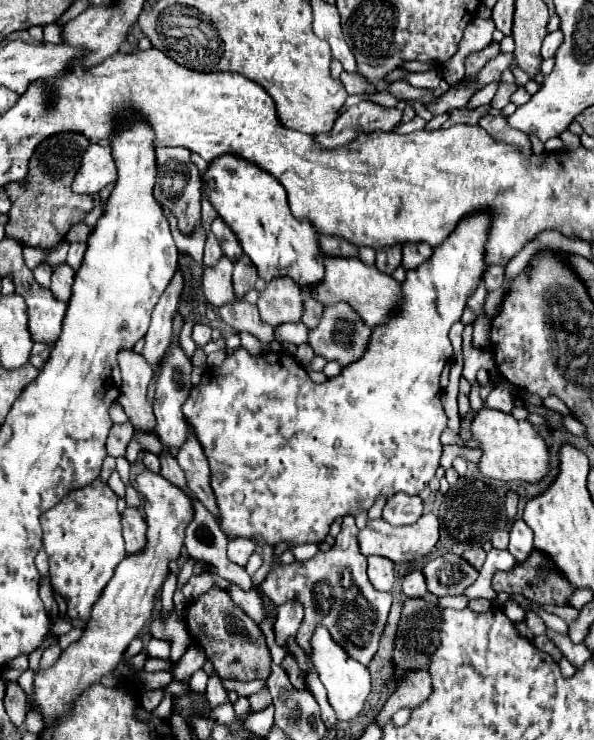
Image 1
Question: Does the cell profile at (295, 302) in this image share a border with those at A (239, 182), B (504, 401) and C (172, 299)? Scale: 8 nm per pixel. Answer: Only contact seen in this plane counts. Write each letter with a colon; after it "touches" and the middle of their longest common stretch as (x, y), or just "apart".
A: touches (290, 279)
B: apart
C: apart

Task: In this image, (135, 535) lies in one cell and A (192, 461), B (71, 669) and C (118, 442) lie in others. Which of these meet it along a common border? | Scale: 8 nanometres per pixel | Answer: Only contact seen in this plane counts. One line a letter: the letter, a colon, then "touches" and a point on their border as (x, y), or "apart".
A: apart
B: touches (145, 538)
C: apart

